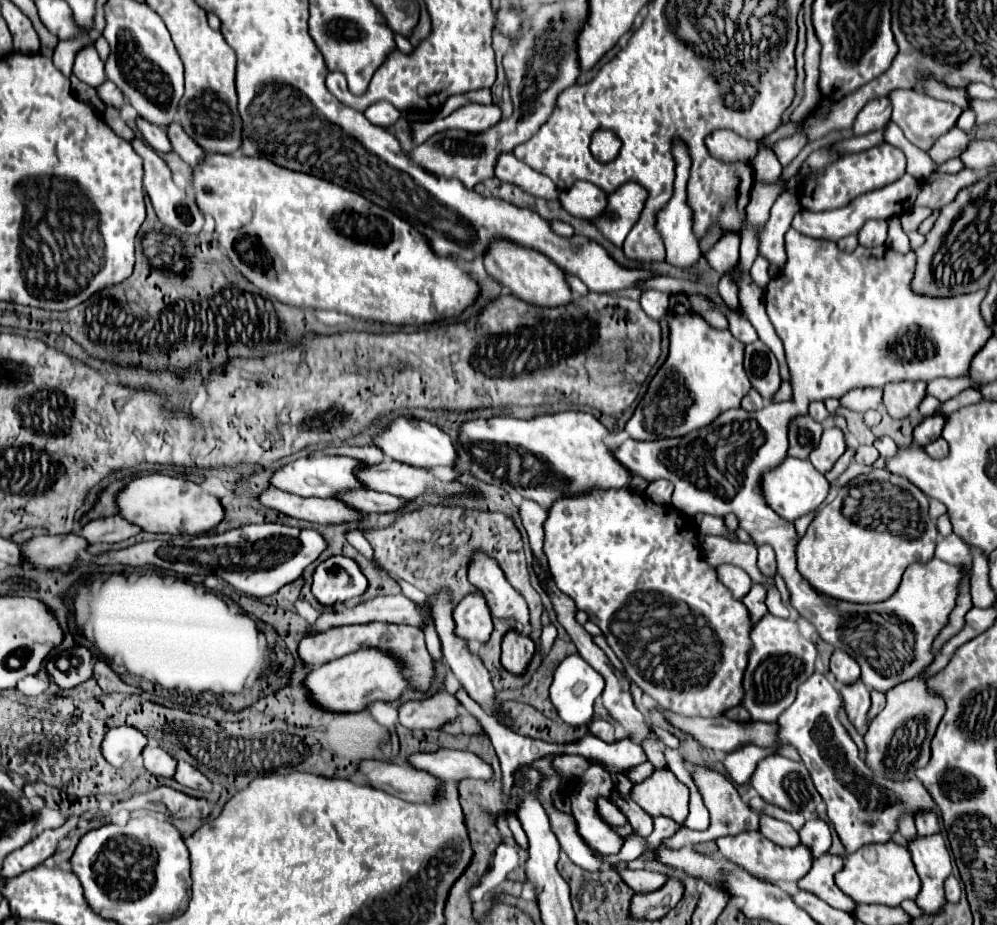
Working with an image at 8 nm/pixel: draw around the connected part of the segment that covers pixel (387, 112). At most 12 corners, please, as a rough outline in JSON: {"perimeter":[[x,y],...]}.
{"perimeter":[[378,102],[364,112],[370,122],[386,128],[402,116],[390,102]]}

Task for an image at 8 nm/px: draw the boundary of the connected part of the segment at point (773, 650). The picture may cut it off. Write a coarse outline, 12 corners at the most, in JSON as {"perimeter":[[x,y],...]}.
{"perimeter":[[794,618],[752,628],[742,680],[750,718],[774,722],[818,652]]}

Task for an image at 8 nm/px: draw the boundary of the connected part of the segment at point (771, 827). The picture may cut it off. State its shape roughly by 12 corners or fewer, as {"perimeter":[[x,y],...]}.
{"perimeter":[[766,814],[760,832],[778,846],[796,846],[798,832]]}

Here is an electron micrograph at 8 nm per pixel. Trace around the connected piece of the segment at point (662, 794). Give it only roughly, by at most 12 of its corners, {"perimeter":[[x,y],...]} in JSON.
{"perimeter":[[670,770],[632,788],[650,816],[684,824],[690,790]]}

